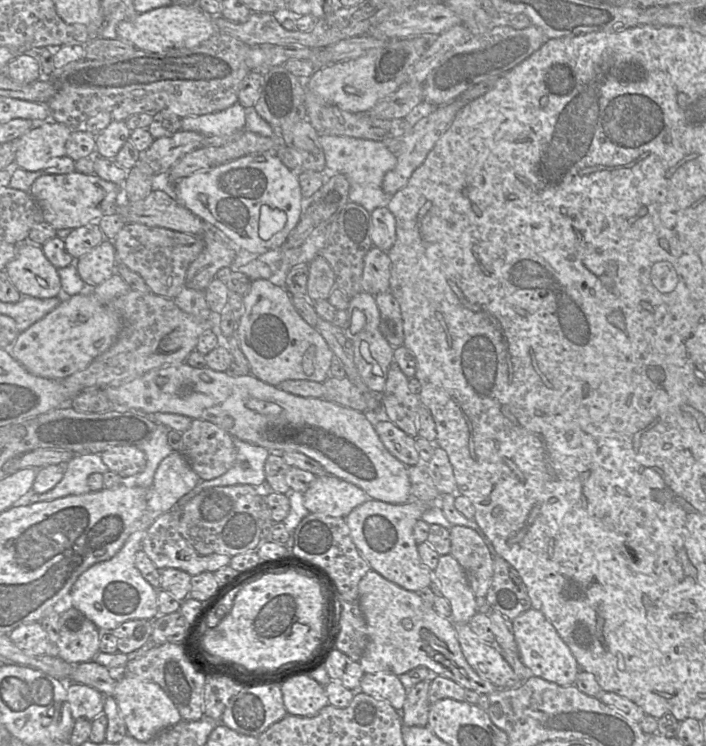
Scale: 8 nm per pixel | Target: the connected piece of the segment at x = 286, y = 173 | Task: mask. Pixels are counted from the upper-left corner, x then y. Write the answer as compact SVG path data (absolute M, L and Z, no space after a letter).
M273 153L242 156L183 177L170 186L175 199L205 224L221 230L239 250L258 257L284 244L300 221L303 204L297 176Z

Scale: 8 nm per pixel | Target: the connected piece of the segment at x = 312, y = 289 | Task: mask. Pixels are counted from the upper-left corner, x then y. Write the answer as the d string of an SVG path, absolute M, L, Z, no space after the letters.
M319 255L308 264L308 270L306 297L311 302L328 299L336 286L335 274L328 262Z

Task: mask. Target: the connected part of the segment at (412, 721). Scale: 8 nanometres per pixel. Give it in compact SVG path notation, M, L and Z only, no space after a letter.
M425 679L407 692L404 705L400 710L404 725L418 727L427 725L430 684L431 679Z

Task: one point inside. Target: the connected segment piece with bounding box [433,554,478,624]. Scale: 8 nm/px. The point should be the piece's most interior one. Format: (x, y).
(450, 580)

